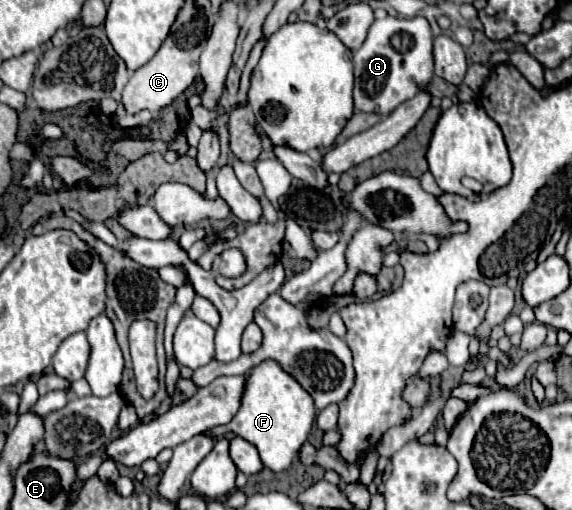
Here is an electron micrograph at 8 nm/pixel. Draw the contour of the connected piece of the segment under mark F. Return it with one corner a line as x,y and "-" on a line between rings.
263,360
263,364
257,364
247,374
241,408
233,416
233,420
225,426
207,430
205,434
211,438
222,436
226,432
241,436
243,440
257,446
263,464
269,470
281,472
291,466
301,444
307,440
315,422
315,414
317,414
317,408
311,396
301,388
301,384
291,374
283,372
283,368
275,364
275,360

